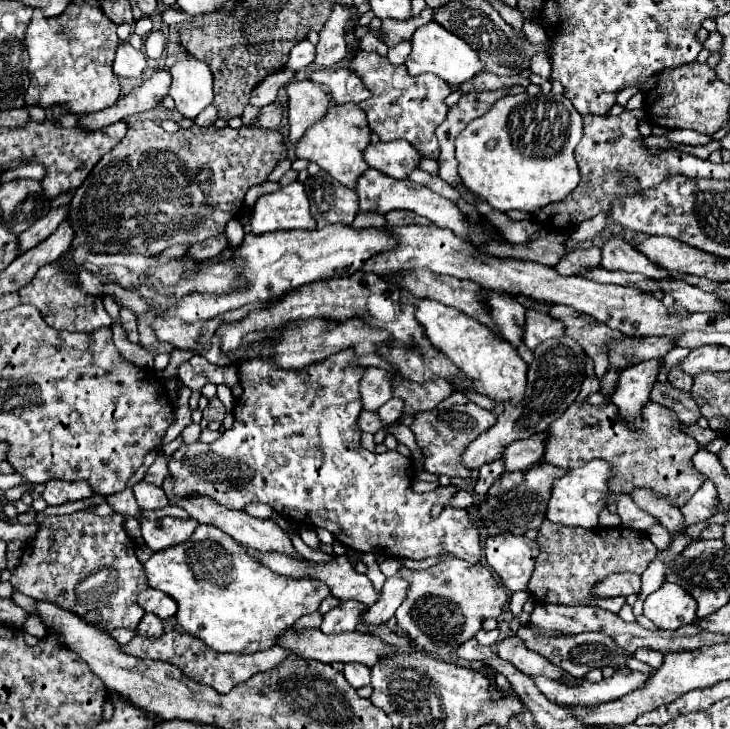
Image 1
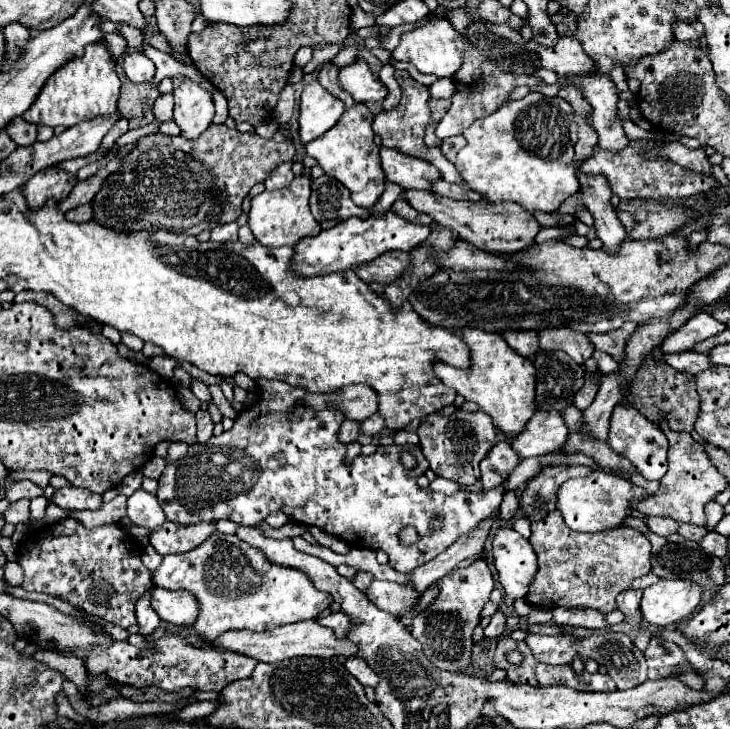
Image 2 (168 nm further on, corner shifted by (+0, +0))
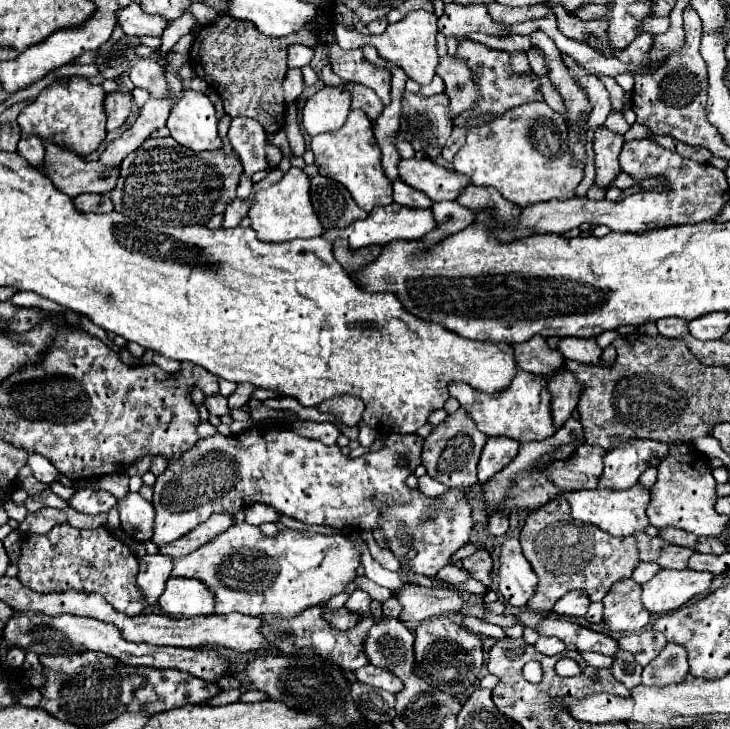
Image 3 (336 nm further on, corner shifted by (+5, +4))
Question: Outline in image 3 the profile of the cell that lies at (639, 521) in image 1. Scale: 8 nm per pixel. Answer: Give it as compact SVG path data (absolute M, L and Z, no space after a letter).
M661 528L661 538L669 544L685 546L685 548L691 548L691 550L697 544L697 536L685 532L685 530L677 530L677 528Z

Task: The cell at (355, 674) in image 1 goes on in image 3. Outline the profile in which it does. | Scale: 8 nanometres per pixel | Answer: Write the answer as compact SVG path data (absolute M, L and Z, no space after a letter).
M367 664L367 666L359 668L355 674L357 674L359 682L371 684L375 688L383 688L383 690L387 690L391 694L397 694L397 692L403 690L403 682L395 674L391 674L389 670L381 670L381 668L373 666L373 664Z

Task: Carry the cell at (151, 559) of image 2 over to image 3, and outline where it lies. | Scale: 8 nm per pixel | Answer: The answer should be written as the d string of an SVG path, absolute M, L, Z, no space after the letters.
M147 554L141 560L137 584L143 590L149 604L155 604L157 598L163 594L165 582L171 576L171 570L173 570L173 558L169 558L169 556Z

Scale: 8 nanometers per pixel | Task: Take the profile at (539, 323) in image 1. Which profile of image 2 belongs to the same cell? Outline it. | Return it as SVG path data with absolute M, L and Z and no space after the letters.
M570 328L538 330L538 340L540 350L564 350L578 364L584 364L594 352L594 346L586 338L586 334Z

